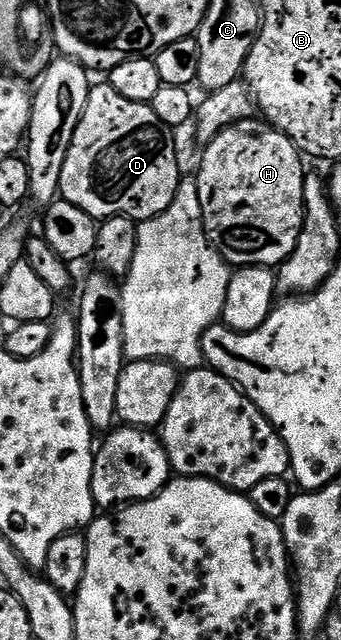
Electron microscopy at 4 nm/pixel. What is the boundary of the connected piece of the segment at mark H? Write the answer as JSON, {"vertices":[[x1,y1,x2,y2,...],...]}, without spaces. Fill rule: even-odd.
{"vertices":[[244,119,241,121,236,121,234,125,230,125,229,128,221,130,220,133,216,135,213,140,206,142,205,148,207,149,203,153,203,162,199,165,199,178,195,181,195,189,199,192,199,209,203,212,203,223,201,219,201,232,206,237,209,245,212,249,215,250,216,253,219,254,220,257,223,258,224,261,227,262,228,265,232,267,246,267,249,265,262,265,264,267,278,267,282,265,284,259,288,257,293,251,293,247,297,243,297,239,299,238,299,228,303,225,303,182,305,180,305,172,303,173,303,165,299,160,301,160,301,154,298,149,295,148,295,145,292,141,286,137,285,134,280,133,279,130,273,128,271,125,267,124,266,121,262,119]]}

